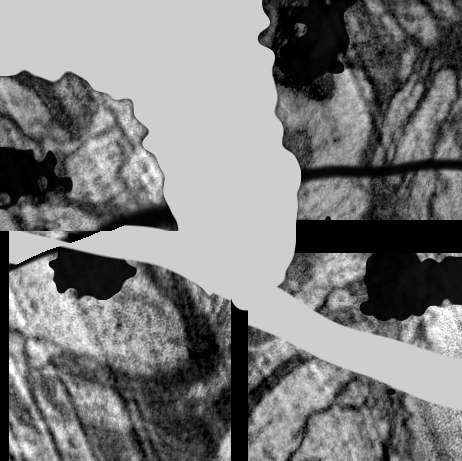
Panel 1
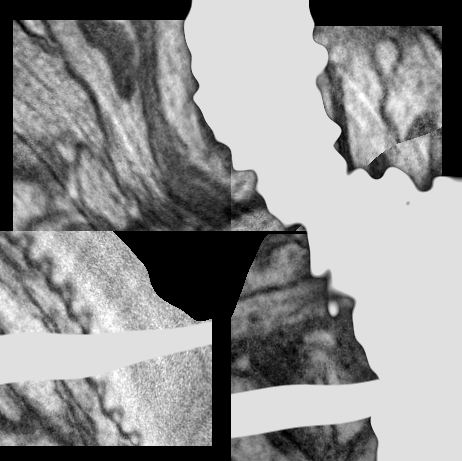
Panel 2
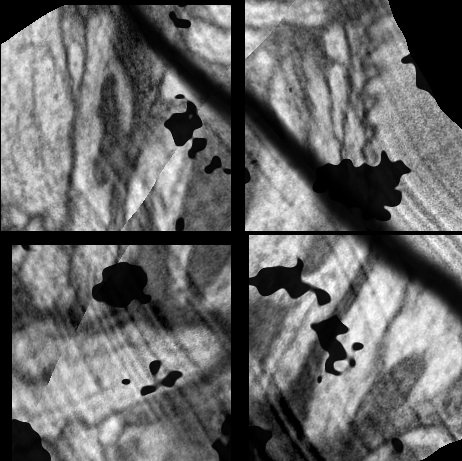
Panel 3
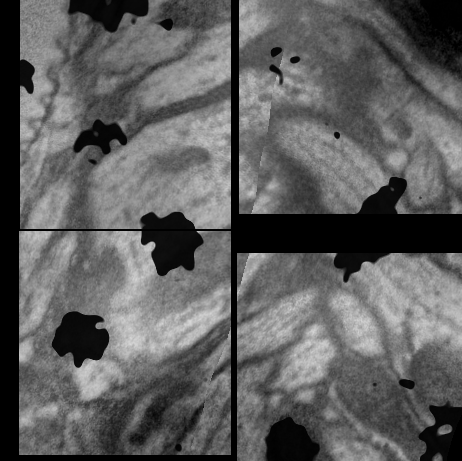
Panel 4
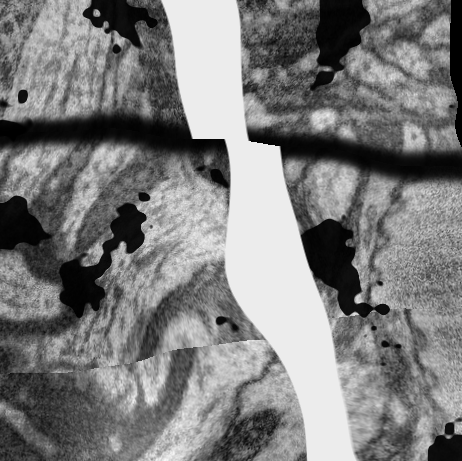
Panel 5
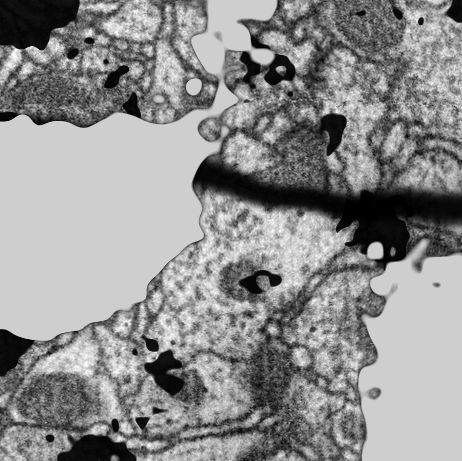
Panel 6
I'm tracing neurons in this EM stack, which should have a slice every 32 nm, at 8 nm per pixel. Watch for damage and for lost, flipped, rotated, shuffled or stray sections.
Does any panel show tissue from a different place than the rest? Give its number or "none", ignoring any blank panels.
6

